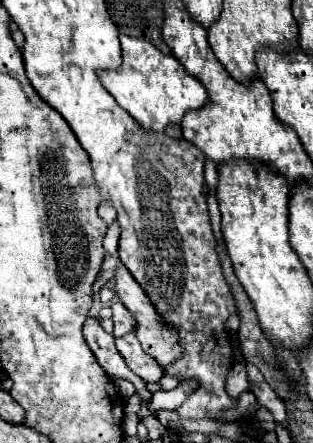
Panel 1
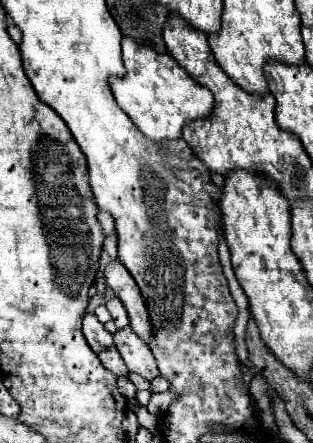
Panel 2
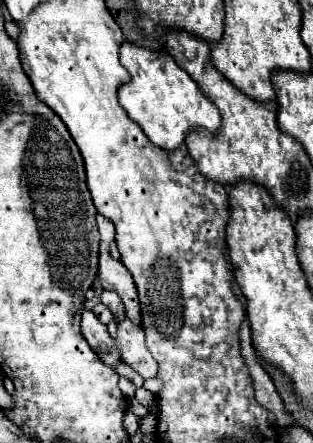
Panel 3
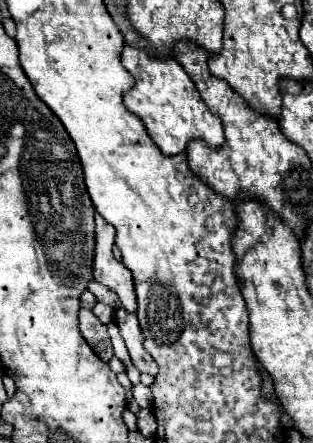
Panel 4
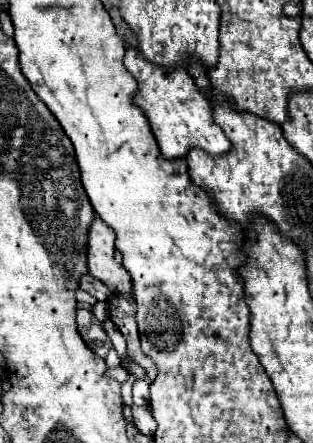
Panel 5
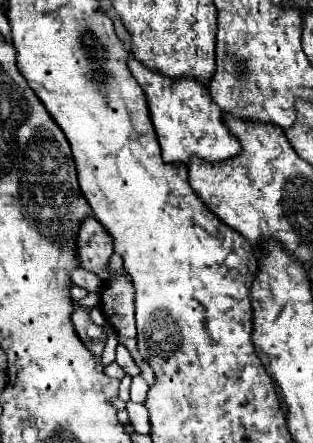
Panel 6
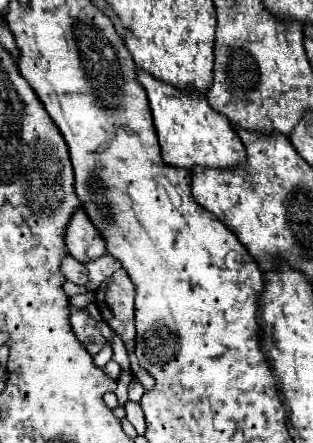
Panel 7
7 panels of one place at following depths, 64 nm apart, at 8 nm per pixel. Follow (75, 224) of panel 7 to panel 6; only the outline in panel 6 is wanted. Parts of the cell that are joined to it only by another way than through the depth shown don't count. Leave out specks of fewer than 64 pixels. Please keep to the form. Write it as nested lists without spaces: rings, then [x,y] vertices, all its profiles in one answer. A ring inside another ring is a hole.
[[[86,218],[78,232],[78,260],[82,268],[94,272],[104,282],[110,282],[112,274],[108,270],[108,260],[112,254],[112,236],[96,218]]]

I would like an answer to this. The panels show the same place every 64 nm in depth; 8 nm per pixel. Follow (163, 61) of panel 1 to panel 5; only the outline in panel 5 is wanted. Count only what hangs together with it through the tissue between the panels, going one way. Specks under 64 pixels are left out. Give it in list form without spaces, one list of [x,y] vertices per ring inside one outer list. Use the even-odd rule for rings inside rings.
[[[138,48],[126,50],[124,66],[138,82],[134,104],[148,118],[148,124],[152,128],[152,134],[154,134],[164,158],[168,158],[168,160],[184,158],[188,154],[188,150],[194,146],[202,148],[204,152],[208,152],[212,156],[224,154],[232,148],[232,144],[224,136],[222,128],[214,120],[210,102],[200,94],[194,80],[188,76],[188,72],[184,68],[176,68],[170,72],[162,66],[156,66],[152,62],[144,60],[144,56],[138,52]]]

